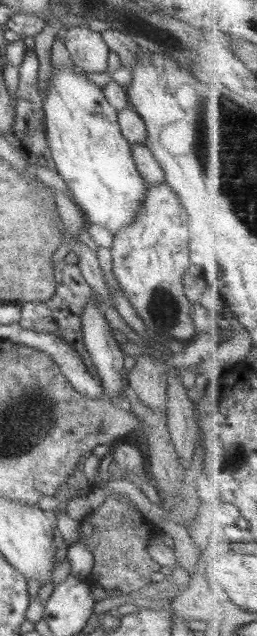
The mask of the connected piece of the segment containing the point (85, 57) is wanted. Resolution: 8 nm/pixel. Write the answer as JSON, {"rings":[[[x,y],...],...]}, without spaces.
{"rings":[[[73,26],[67,31],[62,30],[59,39],[68,50],[74,65],[92,74],[106,70],[110,50],[100,32],[89,30],[85,26]]]}

